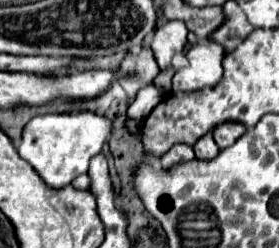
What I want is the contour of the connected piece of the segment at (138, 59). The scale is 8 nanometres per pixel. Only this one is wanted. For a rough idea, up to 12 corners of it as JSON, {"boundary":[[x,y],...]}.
{"boundary":[[143,46],[123,60],[119,84],[129,104],[159,74],[153,52]]}

